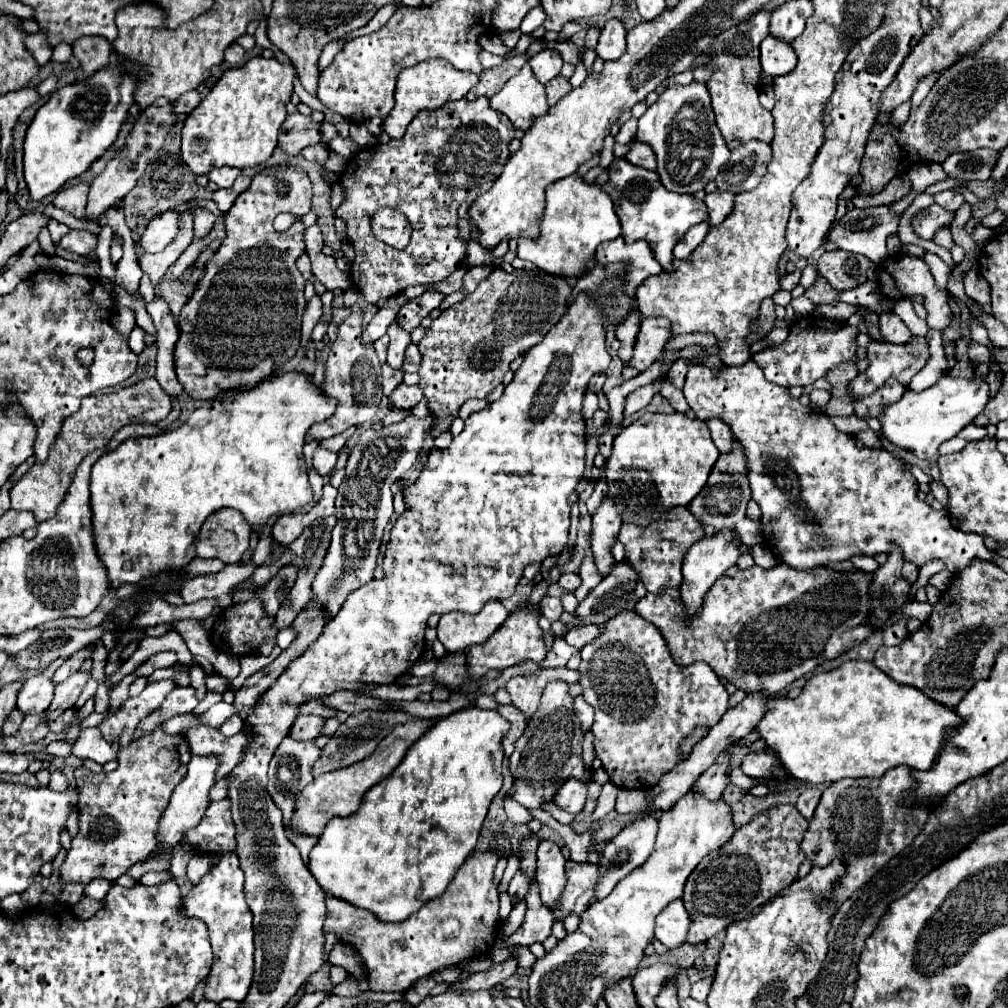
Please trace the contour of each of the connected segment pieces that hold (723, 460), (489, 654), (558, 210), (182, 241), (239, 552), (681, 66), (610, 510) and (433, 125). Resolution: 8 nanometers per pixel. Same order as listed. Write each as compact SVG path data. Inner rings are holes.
M734 440L732 450L726 454L720 454L718 462L714 464L708 484L700 490L700 494L692 500L692 504L688 506L688 510L700 520L700 524L710 524L714 528L732 528L744 544L752 546L752 544L760 544L762 542L762 530L758 522L746 520L746 504L752 498L750 494L750 484L748 484L748 468L746 468L748 460L744 456L742 444L738 440Z
M526 602L522 608L516 608L514 612L510 612L510 616L506 618L506 622L484 644L474 644L472 648L468 648L470 652L466 652L466 658L470 662L470 676L474 680L478 680L490 668L504 670L508 666L524 662L524 660L534 660L534 662L540 664L544 660L546 652L548 652L546 650L546 642L544 642L544 632L538 626L540 618L542 618L540 604L530 606L530 602Z
M572 174L546 188L544 220L540 224L538 238L518 240L518 258L532 262L536 268L564 276L568 280L580 278L596 262L596 248L602 242L616 240L620 236L620 220L612 208L612 200L594 184L586 184L580 176Z
M184 212L180 216L180 232L178 232L176 240L172 244L168 244L168 248L164 248L164 252L160 252L160 254L148 254L148 256L138 258L140 268L150 276L152 284L156 284L164 276L168 266L178 260L178 256L190 246L192 238L194 238L192 216L188 212Z
M220 508L202 524L196 538L200 558L220 558L224 564L236 564L250 544L250 526L244 516L232 508Z
M764 10L764 36L762 32L754 30L754 22L746 20L740 22L736 26L732 26L726 32L720 32L716 36L716 42L712 40L712 36L702 36L696 40L694 50L684 54L674 66L672 66L672 74L682 72L682 70L692 70L694 68L694 60L698 54L710 54L706 58L706 68L712 70L710 80L706 82L710 96L712 96L712 108L716 114L716 124L724 136L724 140L732 142L732 140L762 140L762 142L772 142L774 138L774 128L772 128L772 114L768 110L762 108L760 104L760 58L758 58L758 48L762 38L768 36L768 24L770 24L770 12Z
M604 500L602 506L592 516L592 552L594 552L594 564L598 574L604 578L610 574L612 566L616 564L612 556L612 546L616 544L618 532L620 532L620 514L616 512L612 500Z
M480 96L472 102L464 98L448 102L438 110L420 112L420 116L412 120L406 134L400 140L390 140L388 144L374 144L362 148L352 158L348 158L346 170L340 176L344 200L338 206L336 216L342 218L348 226L346 234L356 250L356 260L352 262L350 276L354 286L364 294L366 302L378 304L378 300L396 296L408 286L442 282L464 262L468 242L460 238L456 210L464 202L468 190L492 182L500 176L504 164L510 158L508 146L512 138L514 138L514 128L508 116L504 116L502 112L492 112L492 108L488 108L488 98ZM382 208L394 208L408 218L412 226L412 238L406 248L394 250L374 236L372 216Z

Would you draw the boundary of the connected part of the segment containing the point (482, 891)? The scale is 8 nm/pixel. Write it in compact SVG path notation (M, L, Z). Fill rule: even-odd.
M474 852L468 856L468 860L458 868L454 880L446 888L446 892L430 902L426 902L416 914L408 916L402 922L384 922L370 916L368 910L356 908L336 896L326 896L326 922L324 932L336 932L338 938L346 944L352 944L368 970L368 984L372 992L406 992L410 986L414 986L420 978L432 974L434 970L446 968L446 966L458 966L460 962L466 962L470 958L476 958L480 954L486 954L490 946L494 946L498 938L498 886L494 884L494 866L498 862L496 852Z

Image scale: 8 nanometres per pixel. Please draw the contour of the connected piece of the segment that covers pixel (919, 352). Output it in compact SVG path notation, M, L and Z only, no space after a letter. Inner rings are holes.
M912 336L912 340L906 344L870 340L870 344L866 346L866 360L868 360L868 368L864 372L860 372L854 380L850 380L846 386L848 396L852 400L860 398L860 396L870 396L872 392L876 392L876 388L882 388L890 378L896 378L896 380L900 380L900 384L908 386L910 380L914 378L914 374L918 374L930 360L928 340L924 336Z

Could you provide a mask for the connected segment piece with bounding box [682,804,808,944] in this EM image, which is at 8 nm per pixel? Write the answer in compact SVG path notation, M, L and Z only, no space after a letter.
M776 806L754 816L752 822L732 834L728 844L708 854L698 864L696 872L688 876L688 884L684 886L682 900L690 914L690 930L686 940L690 944L700 944L716 936L730 922L752 916L764 902L788 888L804 860L798 846L806 828L808 822L794 806Z

